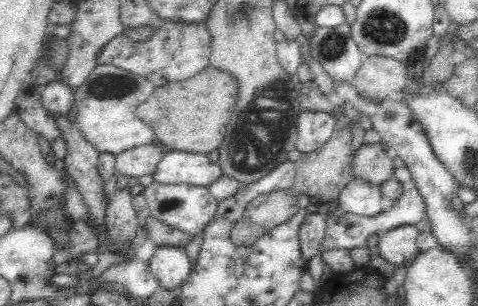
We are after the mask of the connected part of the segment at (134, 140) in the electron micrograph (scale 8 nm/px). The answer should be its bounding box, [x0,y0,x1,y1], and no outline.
[74,65,155,153]

